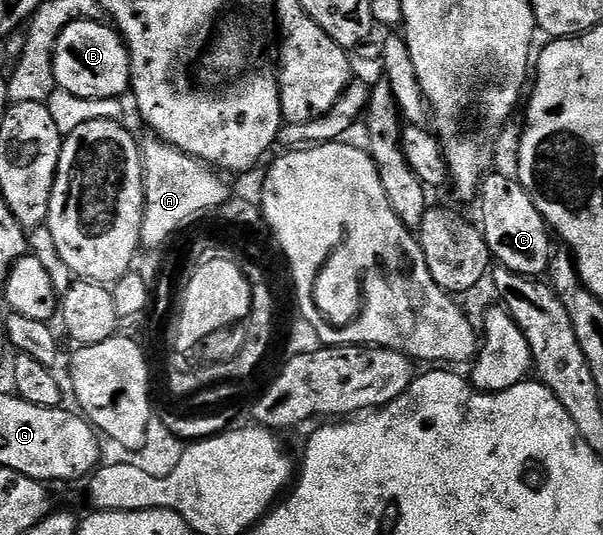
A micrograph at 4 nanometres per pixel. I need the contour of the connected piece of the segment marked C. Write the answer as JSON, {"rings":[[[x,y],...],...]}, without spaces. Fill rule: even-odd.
{"rings":[[[489,172],[478,190],[478,197],[481,197],[480,213],[484,216],[482,232],[492,252],[493,262],[499,268],[508,269],[518,276],[543,278],[554,256],[553,234],[538,207],[534,207],[534,199],[526,187],[522,187],[519,179],[496,172]]]}

